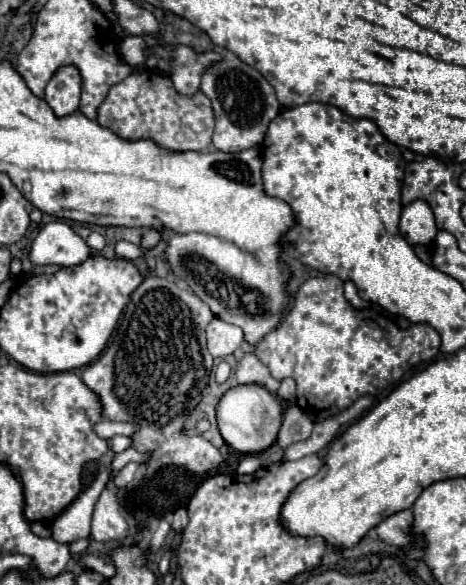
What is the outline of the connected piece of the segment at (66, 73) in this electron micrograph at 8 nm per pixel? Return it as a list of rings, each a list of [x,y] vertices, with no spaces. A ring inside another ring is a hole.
[[[62,66],[46,86],[46,102],[56,116],[68,116],[80,104],[80,74],[74,66]]]

